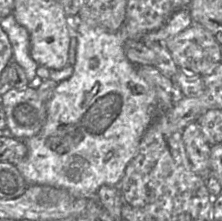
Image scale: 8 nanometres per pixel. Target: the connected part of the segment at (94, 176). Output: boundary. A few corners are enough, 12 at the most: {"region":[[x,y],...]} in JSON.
{"region":[[78,18],[74,72],[16,167],[28,186],[119,185],[157,117],[123,28]]}

